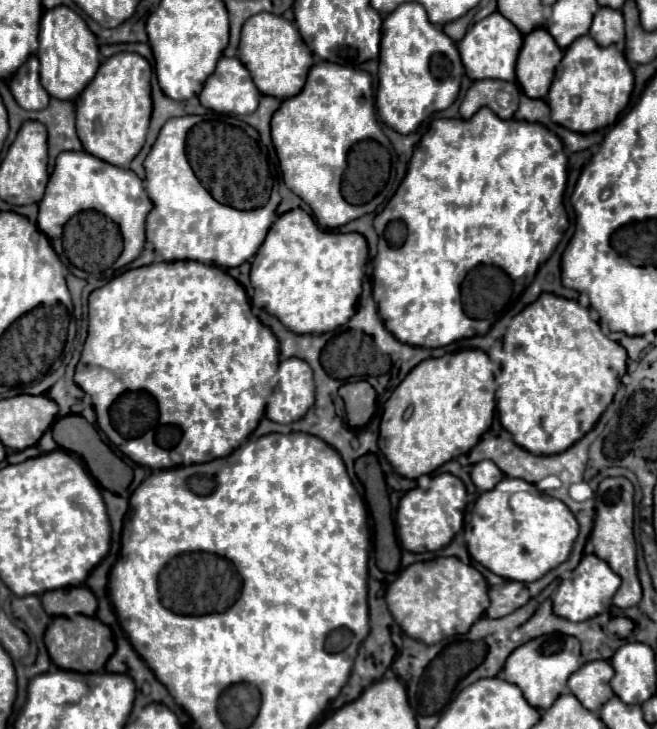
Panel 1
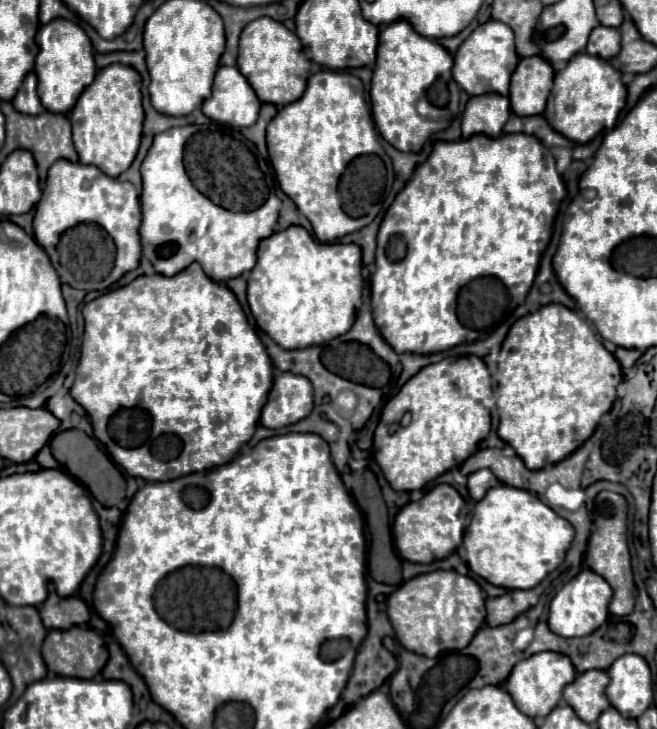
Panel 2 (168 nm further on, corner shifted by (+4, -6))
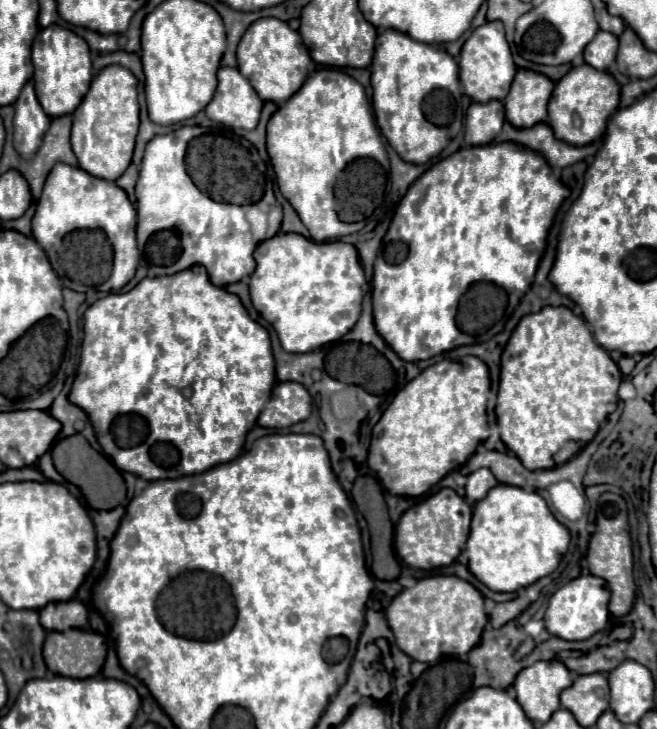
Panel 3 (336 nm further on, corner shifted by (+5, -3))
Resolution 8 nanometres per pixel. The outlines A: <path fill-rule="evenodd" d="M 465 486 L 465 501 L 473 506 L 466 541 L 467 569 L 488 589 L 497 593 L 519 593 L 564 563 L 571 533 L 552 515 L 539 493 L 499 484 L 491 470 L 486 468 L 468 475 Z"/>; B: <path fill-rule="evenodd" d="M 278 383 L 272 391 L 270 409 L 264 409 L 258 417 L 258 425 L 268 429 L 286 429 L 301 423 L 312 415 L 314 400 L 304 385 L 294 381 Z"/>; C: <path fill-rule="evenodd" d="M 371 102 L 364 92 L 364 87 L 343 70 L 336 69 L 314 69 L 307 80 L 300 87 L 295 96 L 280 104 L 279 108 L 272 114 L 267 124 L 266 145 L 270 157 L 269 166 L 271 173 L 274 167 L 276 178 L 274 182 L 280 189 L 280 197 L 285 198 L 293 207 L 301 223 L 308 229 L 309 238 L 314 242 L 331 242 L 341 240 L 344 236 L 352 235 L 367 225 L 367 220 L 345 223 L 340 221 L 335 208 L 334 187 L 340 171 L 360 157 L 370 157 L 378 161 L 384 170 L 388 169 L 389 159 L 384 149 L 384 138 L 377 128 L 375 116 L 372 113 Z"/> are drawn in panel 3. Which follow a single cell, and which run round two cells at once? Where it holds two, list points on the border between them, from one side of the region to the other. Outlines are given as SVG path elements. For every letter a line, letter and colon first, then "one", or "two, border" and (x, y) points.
A: two, border (498, 484), (493, 486), (482, 498), (472, 505)
B: one
C: one

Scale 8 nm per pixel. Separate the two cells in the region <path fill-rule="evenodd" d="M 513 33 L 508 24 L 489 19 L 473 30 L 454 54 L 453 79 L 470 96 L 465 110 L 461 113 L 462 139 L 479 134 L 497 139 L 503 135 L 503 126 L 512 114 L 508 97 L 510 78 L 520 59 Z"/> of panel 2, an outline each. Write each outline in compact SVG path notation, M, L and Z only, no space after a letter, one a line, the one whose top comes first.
M489 19L473 30L472 34L459 45L454 54L452 76L462 91L467 92L469 96L496 92L508 97L510 78L520 59L516 52L513 33L508 24Z
M496 92L470 96L461 113L462 139L484 134L497 139L512 114L509 97Z

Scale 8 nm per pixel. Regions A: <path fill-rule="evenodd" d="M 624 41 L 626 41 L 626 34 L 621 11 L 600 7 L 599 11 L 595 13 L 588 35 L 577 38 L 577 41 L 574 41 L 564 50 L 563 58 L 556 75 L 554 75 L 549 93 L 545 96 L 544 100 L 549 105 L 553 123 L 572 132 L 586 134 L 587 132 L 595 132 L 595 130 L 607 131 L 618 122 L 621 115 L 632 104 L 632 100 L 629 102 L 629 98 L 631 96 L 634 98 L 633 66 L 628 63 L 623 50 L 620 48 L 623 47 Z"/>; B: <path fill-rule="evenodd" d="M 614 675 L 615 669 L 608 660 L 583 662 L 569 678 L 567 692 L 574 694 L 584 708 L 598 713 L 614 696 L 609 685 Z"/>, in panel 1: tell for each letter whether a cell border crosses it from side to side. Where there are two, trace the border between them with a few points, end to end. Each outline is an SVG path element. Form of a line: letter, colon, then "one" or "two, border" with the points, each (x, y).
A: two, border (587, 35), (599, 45), (616, 44), (619, 47)
B: one

